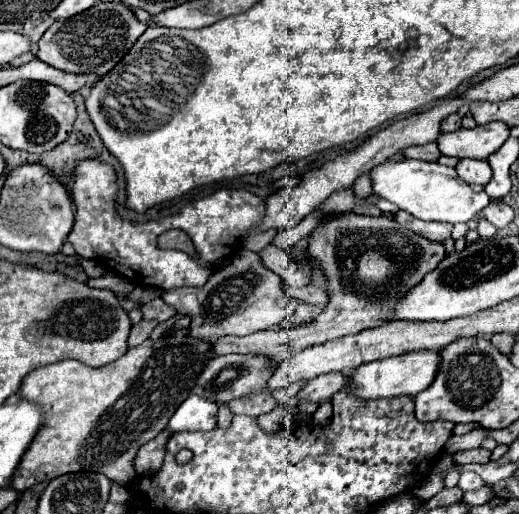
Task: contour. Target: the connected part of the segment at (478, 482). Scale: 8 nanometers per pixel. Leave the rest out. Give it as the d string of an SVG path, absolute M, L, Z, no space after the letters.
M464 472L464 474L460 474L458 486L460 486L464 492L466 492L466 490L478 490L482 484L484 484L484 482L482 482L482 478L480 478L476 472Z

